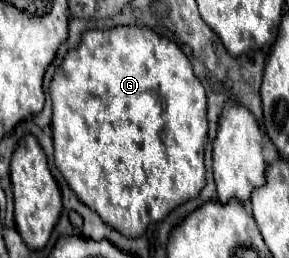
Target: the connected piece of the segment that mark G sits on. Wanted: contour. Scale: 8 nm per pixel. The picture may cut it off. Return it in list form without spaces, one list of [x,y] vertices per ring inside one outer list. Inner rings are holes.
[[[113,26],[109,30],[87,30],[81,36],[79,46],[65,54],[61,66],[51,78],[49,94],[53,100],[51,132],[53,132],[53,144],[55,144],[55,166],[61,170],[69,188],[81,198],[81,202],[93,208],[105,224],[109,224],[123,236],[129,236],[129,238],[141,236],[151,222],[163,220],[175,206],[179,206],[181,202],[189,198],[195,198],[205,186],[205,166],[203,166],[203,150],[205,150],[205,140],[207,140],[205,90],[201,82],[197,80],[197,76],[193,74],[191,62],[187,60],[187,56],[179,50],[175,42],[159,36],[147,26]]]

